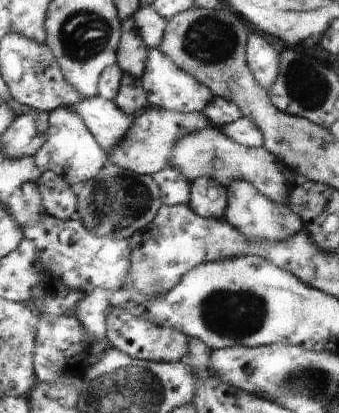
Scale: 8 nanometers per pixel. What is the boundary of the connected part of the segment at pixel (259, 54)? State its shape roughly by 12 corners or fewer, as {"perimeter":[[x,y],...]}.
{"perimeter":[[250,34],[248,64],[268,90],[280,53],[264,37]]}

